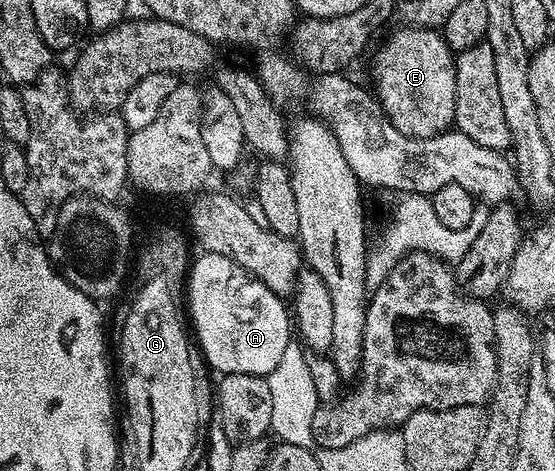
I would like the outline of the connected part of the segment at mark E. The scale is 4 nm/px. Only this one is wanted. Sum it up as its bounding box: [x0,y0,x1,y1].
[376,28,455,138]

